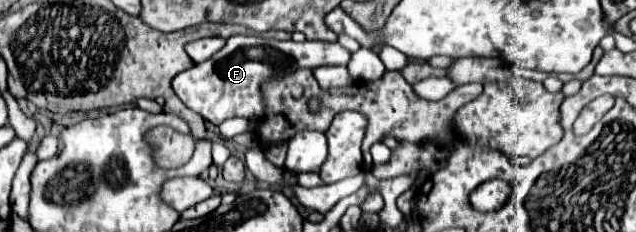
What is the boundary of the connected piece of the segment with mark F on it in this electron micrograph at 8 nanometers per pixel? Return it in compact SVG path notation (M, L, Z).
M233 35L227 39L225 47L217 51L209 61L193 65L191 69L179 73L173 79L175 95L193 111L197 111L203 119L211 121L213 125L221 125L225 119L231 117L247 117L255 119L261 117L261 91L259 85L271 73L287 73L297 67L319 67L319 65L349 65L351 51L341 47L337 41L277 41L265 37L251 37L251 35Z

